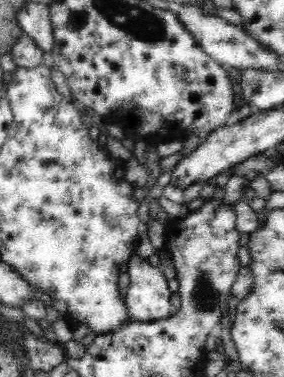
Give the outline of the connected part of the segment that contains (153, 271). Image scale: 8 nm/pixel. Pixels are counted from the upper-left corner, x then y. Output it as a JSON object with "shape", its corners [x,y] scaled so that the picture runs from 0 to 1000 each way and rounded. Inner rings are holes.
{"shape":[[[479,671],[451,687],[454,759],[437,806],[451,846],[472,851],[556,851],[599,833],[592,748],[553,706]]]}

